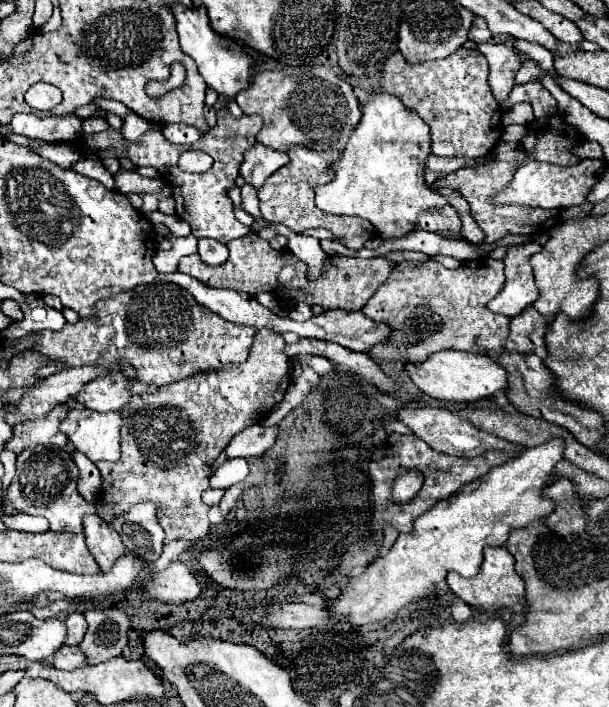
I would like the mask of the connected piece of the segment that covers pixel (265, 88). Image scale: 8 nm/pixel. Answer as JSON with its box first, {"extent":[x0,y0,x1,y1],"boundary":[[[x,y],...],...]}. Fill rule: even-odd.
{"extent":[236,66,360,152],"boundary":[[[318,66],[318,76],[294,76],[294,74],[286,74],[282,70],[264,70],[258,72],[254,76],[252,88],[248,88],[246,92],[240,92],[236,96],[238,106],[242,108],[244,114],[258,114],[264,120],[262,130],[258,132],[256,140],[268,148],[286,152],[290,146],[306,146],[312,150],[338,150],[342,152],[342,148],[348,142],[348,136],[352,134],[354,126],[360,120],[360,102],[354,96],[352,86],[338,76],[332,66]]]}

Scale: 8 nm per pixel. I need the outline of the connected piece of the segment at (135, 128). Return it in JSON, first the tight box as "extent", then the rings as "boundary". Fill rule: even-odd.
{"extent":[122,112,150,140],"boundary":[[[130,112],[130,116],[126,116],[126,120],[124,120],[122,134],[126,140],[138,140],[138,136],[144,132],[146,126],[150,126],[146,120],[142,120],[138,114]]]}

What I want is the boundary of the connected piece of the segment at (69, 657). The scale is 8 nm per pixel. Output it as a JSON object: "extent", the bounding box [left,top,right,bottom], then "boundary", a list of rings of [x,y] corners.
{"extent":[54,646,86,670],"boundary":[[[62,646],[56,654],[54,654],[54,662],[56,668],[60,670],[76,670],[86,666],[86,656],[80,650],[80,646]]]}

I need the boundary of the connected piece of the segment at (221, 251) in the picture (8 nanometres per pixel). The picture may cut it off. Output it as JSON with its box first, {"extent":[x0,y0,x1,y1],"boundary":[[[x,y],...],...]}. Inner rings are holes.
{"extent":[198,238,228,266],"boundary":[[[202,238],[198,242],[198,254],[200,254],[202,262],[208,266],[220,266],[228,260],[228,248],[226,248],[226,244],[222,244],[218,240]]]}

